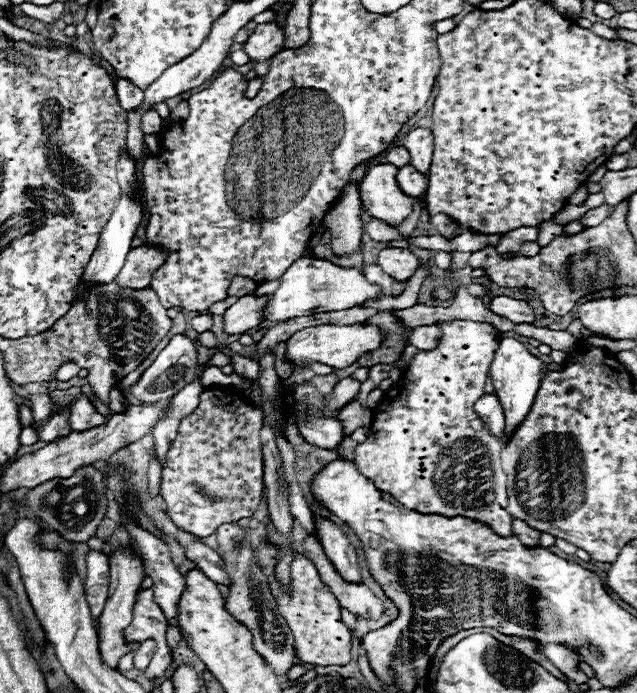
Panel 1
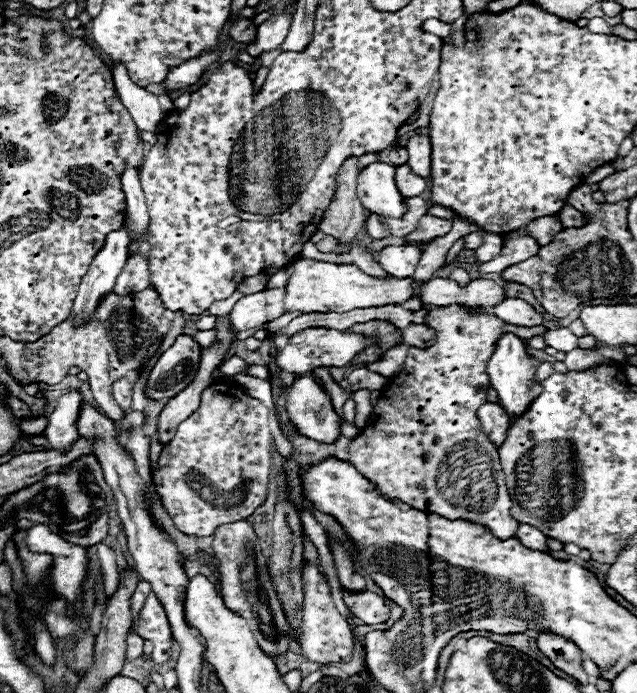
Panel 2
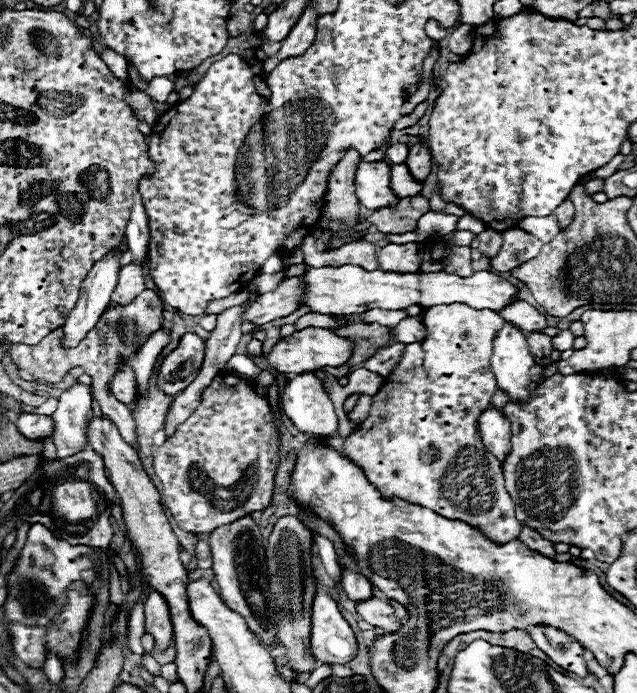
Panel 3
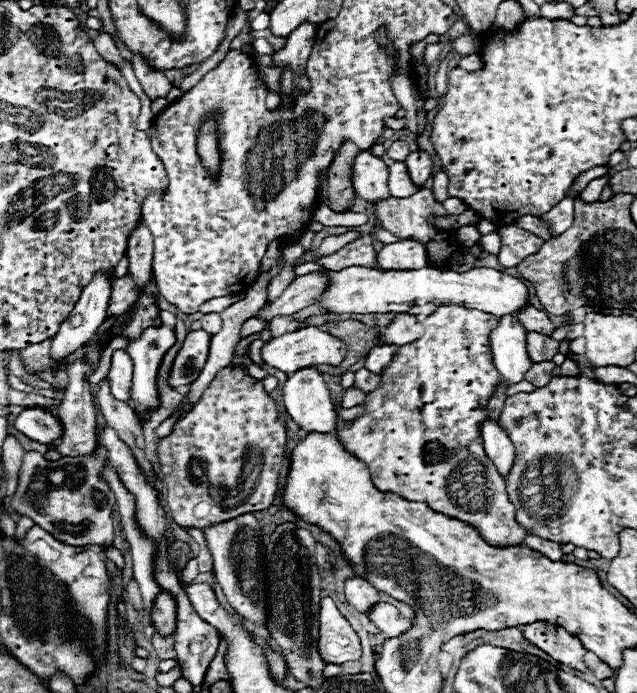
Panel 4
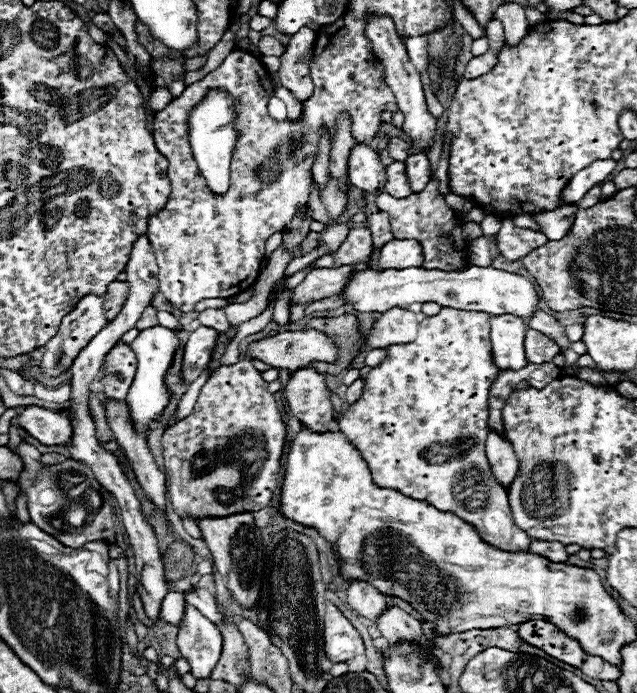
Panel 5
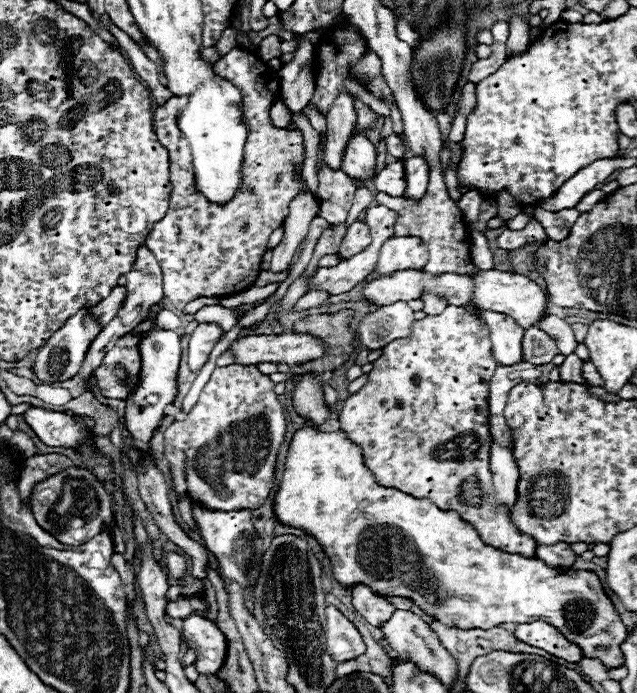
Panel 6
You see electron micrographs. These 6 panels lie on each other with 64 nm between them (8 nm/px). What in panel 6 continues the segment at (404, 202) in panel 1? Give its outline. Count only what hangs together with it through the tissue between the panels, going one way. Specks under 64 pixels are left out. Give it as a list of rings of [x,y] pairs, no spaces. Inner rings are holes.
[[[354,134],[342,158],[342,170],[354,180],[368,182],[376,176],[374,166],[376,166],[376,148],[366,136]]]

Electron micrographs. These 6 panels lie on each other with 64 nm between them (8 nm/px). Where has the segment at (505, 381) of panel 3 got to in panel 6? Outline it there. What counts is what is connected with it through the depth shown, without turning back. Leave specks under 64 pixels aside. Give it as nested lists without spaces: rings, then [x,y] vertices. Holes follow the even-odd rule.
[[[486,312],[484,320],[490,328],[490,342],[492,342],[492,354],[498,364],[502,366],[514,366],[522,362],[522,338],[524,328],[516,324],[516,320],[508,314],[500,312]]]

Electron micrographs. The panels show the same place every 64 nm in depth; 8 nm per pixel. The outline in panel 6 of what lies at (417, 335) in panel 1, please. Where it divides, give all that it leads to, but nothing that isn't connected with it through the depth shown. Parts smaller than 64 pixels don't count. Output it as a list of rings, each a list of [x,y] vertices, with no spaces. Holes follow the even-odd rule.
[[[396,302],[384,308],[378,308],[374,314],[368,314],[358,326],[360,342],[368,350],[384,348],[392,340],[408,338],[412,334],[414,312],[406,302]]]

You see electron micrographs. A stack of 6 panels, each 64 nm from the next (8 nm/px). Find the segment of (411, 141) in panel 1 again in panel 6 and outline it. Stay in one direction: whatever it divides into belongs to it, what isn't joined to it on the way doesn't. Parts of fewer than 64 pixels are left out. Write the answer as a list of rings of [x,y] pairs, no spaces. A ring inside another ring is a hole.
[[[412,156],[404,160],[404,168],[406,168],[406,182],[408,182],[408,192],[404,196],[410,198],[420,198],[426,194],[428,188],[428,162],[420,156]]]

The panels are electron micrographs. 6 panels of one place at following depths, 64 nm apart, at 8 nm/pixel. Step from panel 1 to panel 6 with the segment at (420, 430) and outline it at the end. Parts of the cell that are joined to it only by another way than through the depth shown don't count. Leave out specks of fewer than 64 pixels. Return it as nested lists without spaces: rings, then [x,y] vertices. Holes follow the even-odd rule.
[[[446,306],[438,316],[416,320],[408,340],[394,340],[382,348],[382,356],[374,362],[368,382],[342,404],[340,428],[356,446],[360,446],[364,464],[380,486],[396,488],[414,498],[430,498],[440,510],[456,510],[462,520],[478,530],[486,544],[532,558],[536,540],[520,534],[512,524],[508,508],[496,504],[494,496],[486,492],[486,488],[492,488],[488,384],[494,370],[496,360],[492,356],[490,330],[482,316],[470,314],[466,308]]]

